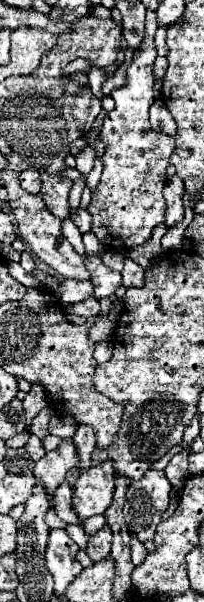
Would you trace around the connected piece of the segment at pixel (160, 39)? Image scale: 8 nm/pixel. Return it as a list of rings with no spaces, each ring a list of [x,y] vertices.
[[[160,26],[156,30],[156,38],[154,38],[154,44],[156,44],[156,50],[160,56],[166,56],[166,32],[168,32],[170,26]]]

